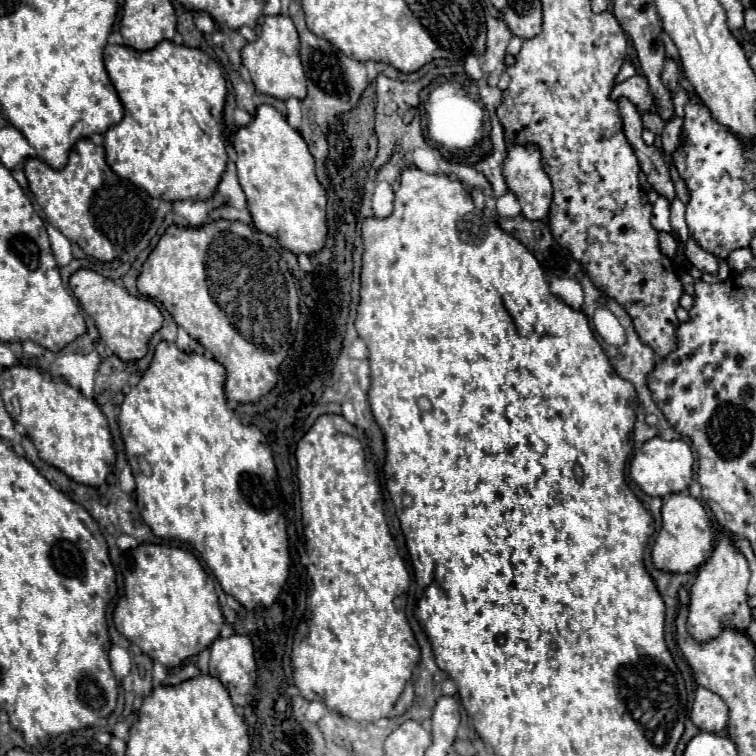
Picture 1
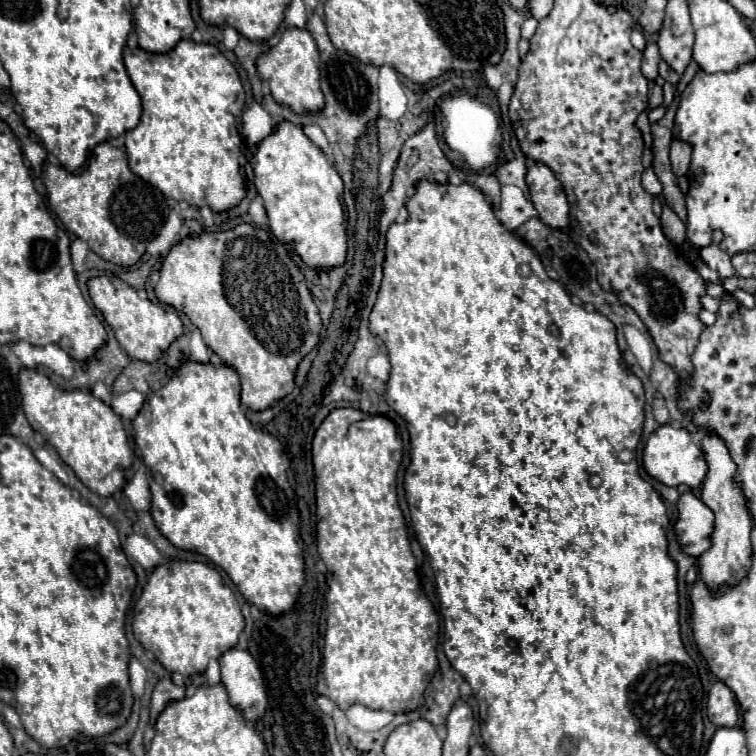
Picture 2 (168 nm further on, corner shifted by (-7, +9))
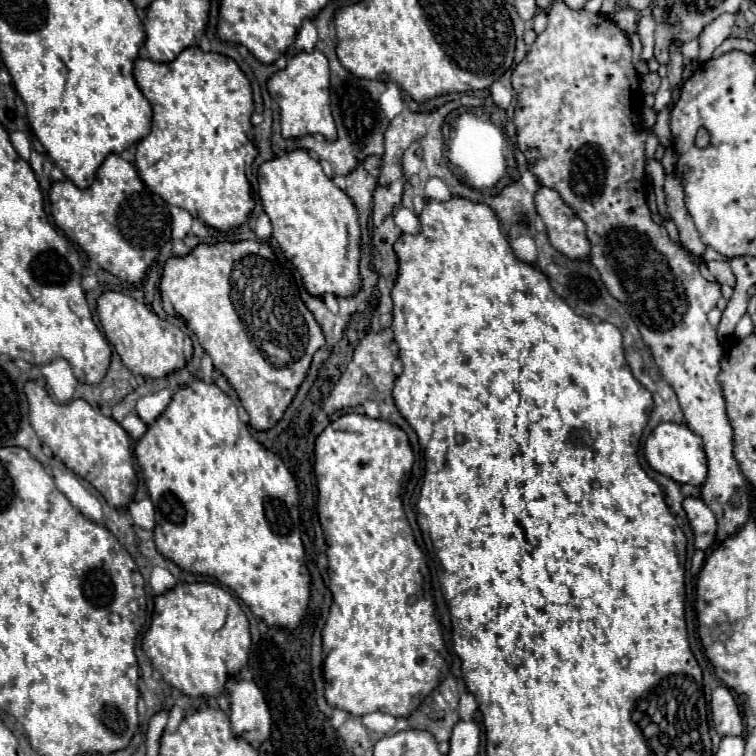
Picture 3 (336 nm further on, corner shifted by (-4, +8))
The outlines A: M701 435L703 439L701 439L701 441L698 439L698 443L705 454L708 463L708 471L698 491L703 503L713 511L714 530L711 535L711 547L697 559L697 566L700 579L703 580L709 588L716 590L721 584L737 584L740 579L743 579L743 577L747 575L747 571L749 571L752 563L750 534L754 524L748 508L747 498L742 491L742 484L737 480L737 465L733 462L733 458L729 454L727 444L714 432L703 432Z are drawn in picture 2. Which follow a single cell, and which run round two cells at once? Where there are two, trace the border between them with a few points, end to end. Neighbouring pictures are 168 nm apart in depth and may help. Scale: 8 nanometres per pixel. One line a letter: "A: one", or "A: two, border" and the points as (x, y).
A: one

